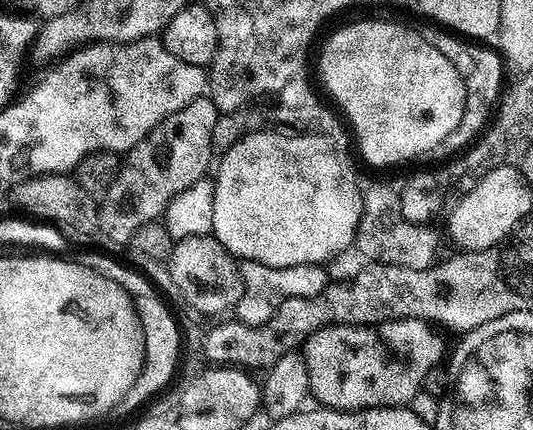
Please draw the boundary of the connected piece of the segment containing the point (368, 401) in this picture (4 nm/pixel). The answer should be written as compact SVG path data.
M390 318L374 326L326 326L313 332L301 348L309 368L310 397L328 410L407 406L421 393L429 368L440 365L448 353L435 330L421 318Z

